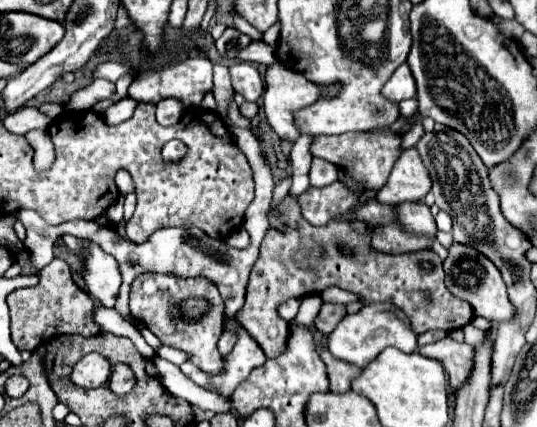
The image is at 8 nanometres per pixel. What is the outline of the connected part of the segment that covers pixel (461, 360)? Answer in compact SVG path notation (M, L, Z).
M449 336L439 342L421 346L419 354L441 360L445 372L449 374L449 384L453 390L459 390L459 386L465 382L465 376L469 376L469 368L473 366L473 346L465 342L459 344Z

